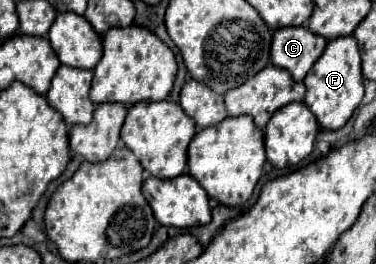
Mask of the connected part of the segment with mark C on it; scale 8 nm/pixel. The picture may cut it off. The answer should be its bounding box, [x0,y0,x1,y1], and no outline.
[271,28,327,82]

